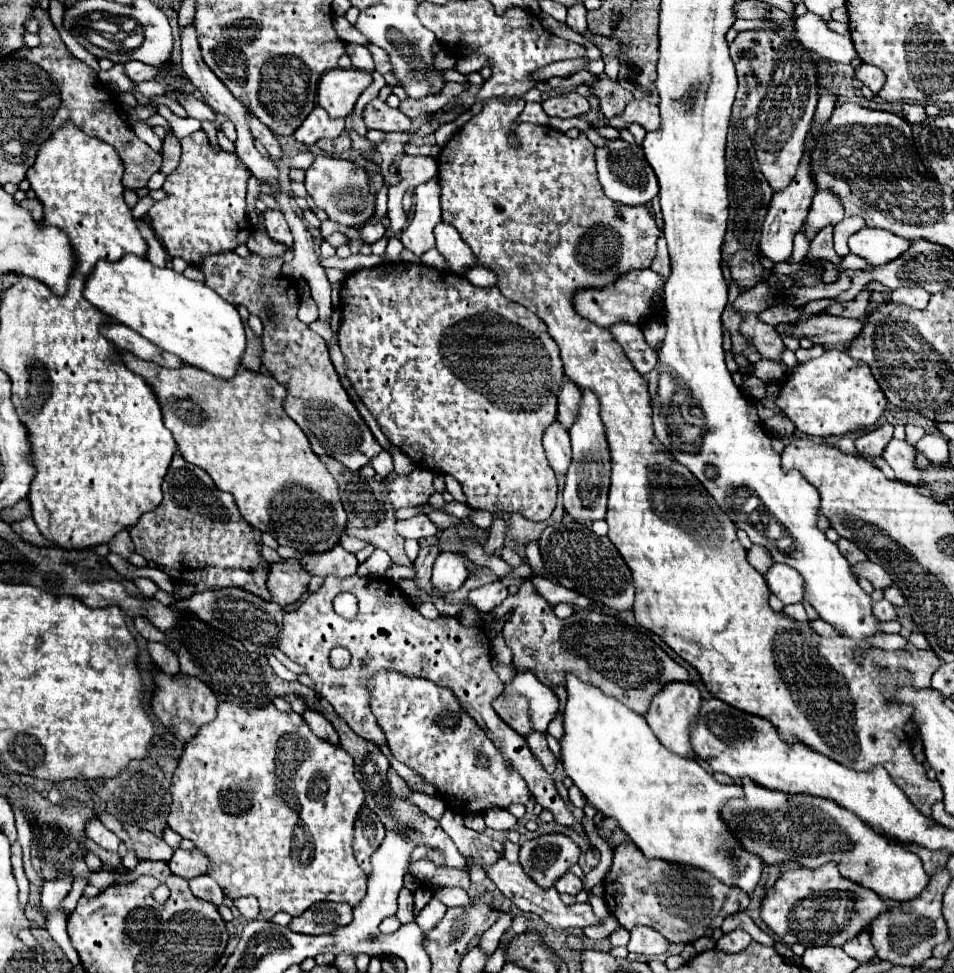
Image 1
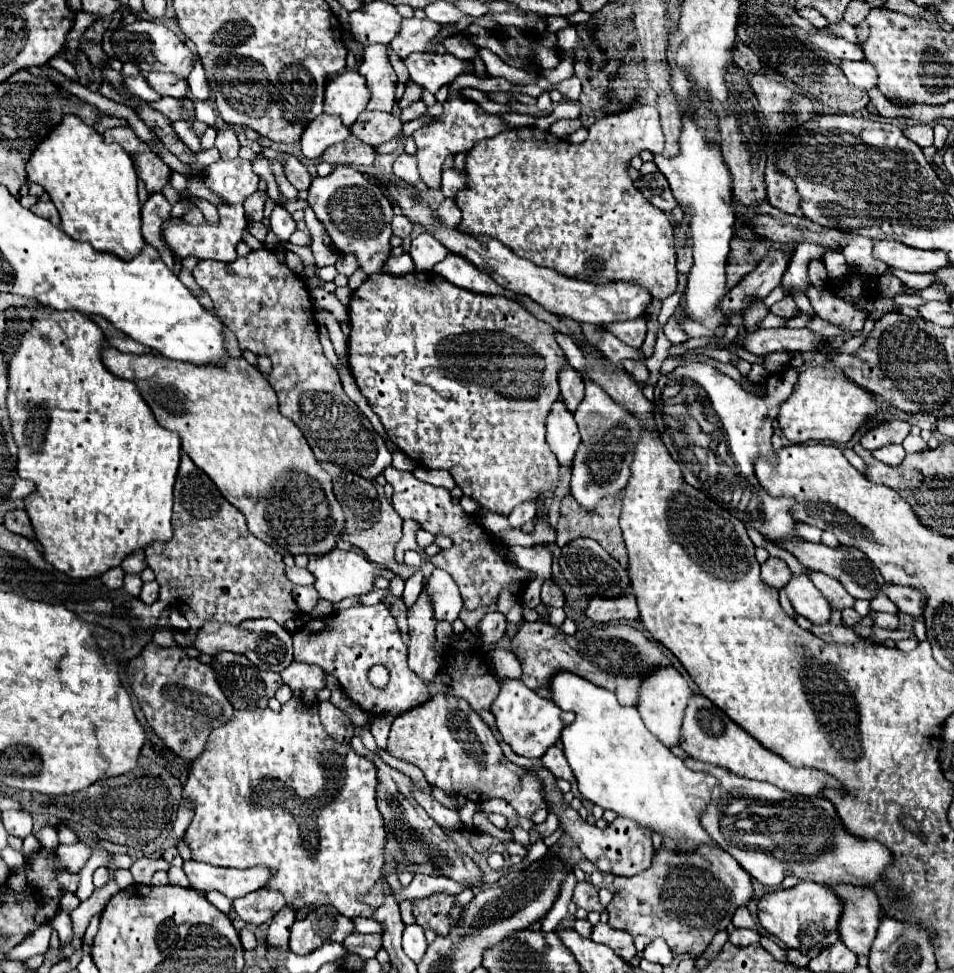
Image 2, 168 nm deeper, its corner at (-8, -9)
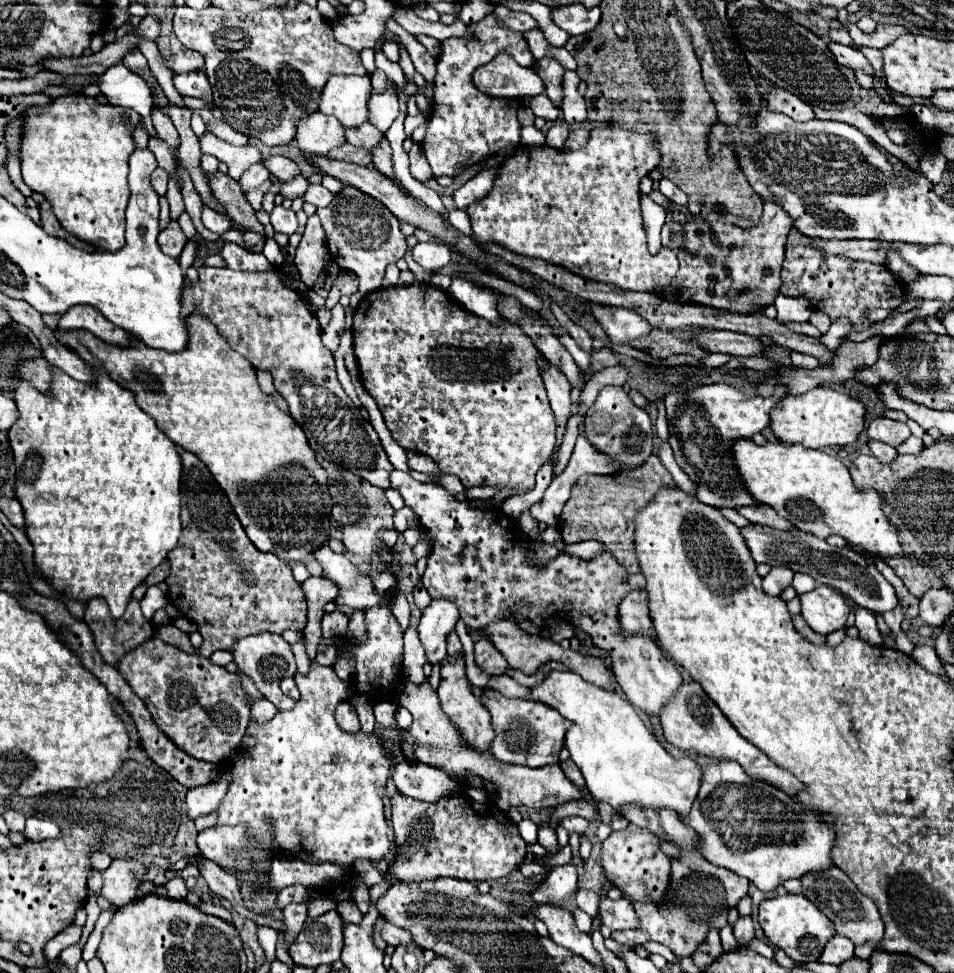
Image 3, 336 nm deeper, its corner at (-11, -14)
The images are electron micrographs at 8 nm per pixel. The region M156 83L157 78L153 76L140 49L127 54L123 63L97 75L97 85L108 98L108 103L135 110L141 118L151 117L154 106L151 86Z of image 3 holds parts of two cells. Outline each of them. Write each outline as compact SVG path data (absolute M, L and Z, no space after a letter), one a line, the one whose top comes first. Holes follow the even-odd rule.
M140 49L132 51L131 54L127 54L123 60L124 66L126 66L129 73L134 73L148 84L148 87L154 86L157 83L157 78L153 76L150 70L149 64Z
M124 63L116 64L104 74L97 75L97 85L108 98L108 103L135 110L141 118L151 117L154 106L152 89L140 76L129 73Z

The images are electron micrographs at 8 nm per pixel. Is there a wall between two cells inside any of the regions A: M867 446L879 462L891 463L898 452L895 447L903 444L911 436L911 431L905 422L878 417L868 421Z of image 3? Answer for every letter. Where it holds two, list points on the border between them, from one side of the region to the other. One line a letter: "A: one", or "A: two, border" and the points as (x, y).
A: two, border (867, 439), (883, 441), (894, 447)

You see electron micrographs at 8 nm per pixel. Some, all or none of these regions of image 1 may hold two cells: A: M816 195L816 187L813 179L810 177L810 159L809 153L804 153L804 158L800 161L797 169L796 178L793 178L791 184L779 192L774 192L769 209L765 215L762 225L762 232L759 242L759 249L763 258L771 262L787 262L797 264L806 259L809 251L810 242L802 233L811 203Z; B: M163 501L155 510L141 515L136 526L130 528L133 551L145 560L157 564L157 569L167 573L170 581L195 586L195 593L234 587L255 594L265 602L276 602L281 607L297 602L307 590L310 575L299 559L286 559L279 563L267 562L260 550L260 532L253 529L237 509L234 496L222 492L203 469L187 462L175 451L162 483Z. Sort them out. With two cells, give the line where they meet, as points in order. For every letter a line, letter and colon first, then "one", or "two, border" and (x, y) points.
A: two, border (801, 231), (793, 237), (790, 255), (785, 260)
B: two, border (270, 563), (265, 584), (272, 601)

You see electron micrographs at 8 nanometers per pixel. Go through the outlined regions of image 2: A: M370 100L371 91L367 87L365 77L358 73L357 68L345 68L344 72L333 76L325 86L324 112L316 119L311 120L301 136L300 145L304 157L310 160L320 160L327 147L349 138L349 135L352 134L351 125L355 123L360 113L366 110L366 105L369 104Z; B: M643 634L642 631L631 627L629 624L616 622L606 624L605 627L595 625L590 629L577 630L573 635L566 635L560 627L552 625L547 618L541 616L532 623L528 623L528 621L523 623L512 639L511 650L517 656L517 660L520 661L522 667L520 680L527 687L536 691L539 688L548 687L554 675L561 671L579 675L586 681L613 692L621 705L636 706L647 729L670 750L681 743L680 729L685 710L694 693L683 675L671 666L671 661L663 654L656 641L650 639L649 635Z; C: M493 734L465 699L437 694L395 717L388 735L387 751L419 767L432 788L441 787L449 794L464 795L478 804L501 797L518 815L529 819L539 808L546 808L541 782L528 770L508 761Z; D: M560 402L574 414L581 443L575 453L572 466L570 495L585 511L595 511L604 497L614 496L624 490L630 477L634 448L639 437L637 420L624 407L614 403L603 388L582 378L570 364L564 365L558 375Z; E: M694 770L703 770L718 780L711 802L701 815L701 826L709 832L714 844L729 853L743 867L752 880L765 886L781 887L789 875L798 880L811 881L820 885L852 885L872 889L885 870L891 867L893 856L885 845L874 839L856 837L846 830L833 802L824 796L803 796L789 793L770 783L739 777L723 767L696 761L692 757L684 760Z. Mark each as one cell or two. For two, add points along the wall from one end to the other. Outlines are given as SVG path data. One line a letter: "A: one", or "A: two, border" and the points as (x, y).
A: two, border (324, 112), (335, 114), (349, 128)
B: two, border (670, 666), (659, 666), (642, 681), (636, 705)
C: one
D: two, border (585, 379), (583, 381), (584, 395), (574, 414)
E: one

